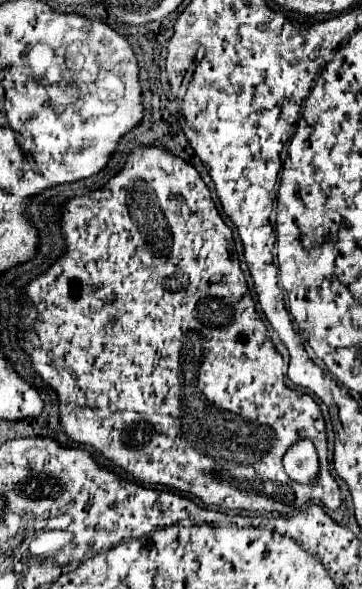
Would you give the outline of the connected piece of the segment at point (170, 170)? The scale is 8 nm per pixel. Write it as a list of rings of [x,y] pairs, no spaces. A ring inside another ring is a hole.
[[[139,145],[129,153],[125,167],[115,177],[111,177],[107,185],[91,191],[91,197],[81,195],[81,197],[69,199],[59,211],[57,225],[61,227],[61,233],[65,237],[65,251],[49,267],[49,273],[46,270],[29,283],[27,294],[33,301],[32,305],[41,315],[36,324],[39,322],[41,325],[45,324],[45,329],[41,329],[41,333],[37,331],[37,337],[33,337],[35,341],[31,341],[29,355],[33,359],[35,371],[57,393],[59,423],[61,423],[63,433],[71,441],[77,441],[81,445],[95,449],[99,455],[123,467],[135,479],[143,483],[151,483],[151,485],[167,485],[179,491],[189,491],[201,497],[205,505],[215,505],[221,509],[277,511],[281,515],[295,515],[313,501],[321,503],[327,509],[339,509],[341,495],[339,495],[339,485],[331,477],[329,465],[327,465],[327,435],[325,435],[325,421],[319,411],[319,405],[307,393],[295,391],[285,385],[285,379],[281,373],[283,357],[277,353],[275,345],[267,337],[267,329],[263,321],[259,319],[255,311],[255,303],[249,295],[245,275],[239,267],[239,259],[237,255],[233,255],[233,247],[235,247],[233,231],[221,219],[215,207],[215,201],[211,199],[209,187],[203,183],[199,171],[187,159],[171,153],[165,147]],[[47,311],[51,311],[51,317],[46,323]],[[299,439],[311,439],[315,443],[317,453],[319,453],[319,463],[321,463],[321,479],[331,479],[331,487],[325,487],[323,483],[301,487],[299,483],[291,481],[285,475],[281,457],[285,455],[285,449],[289,449],[289,445],[293,445]]]

